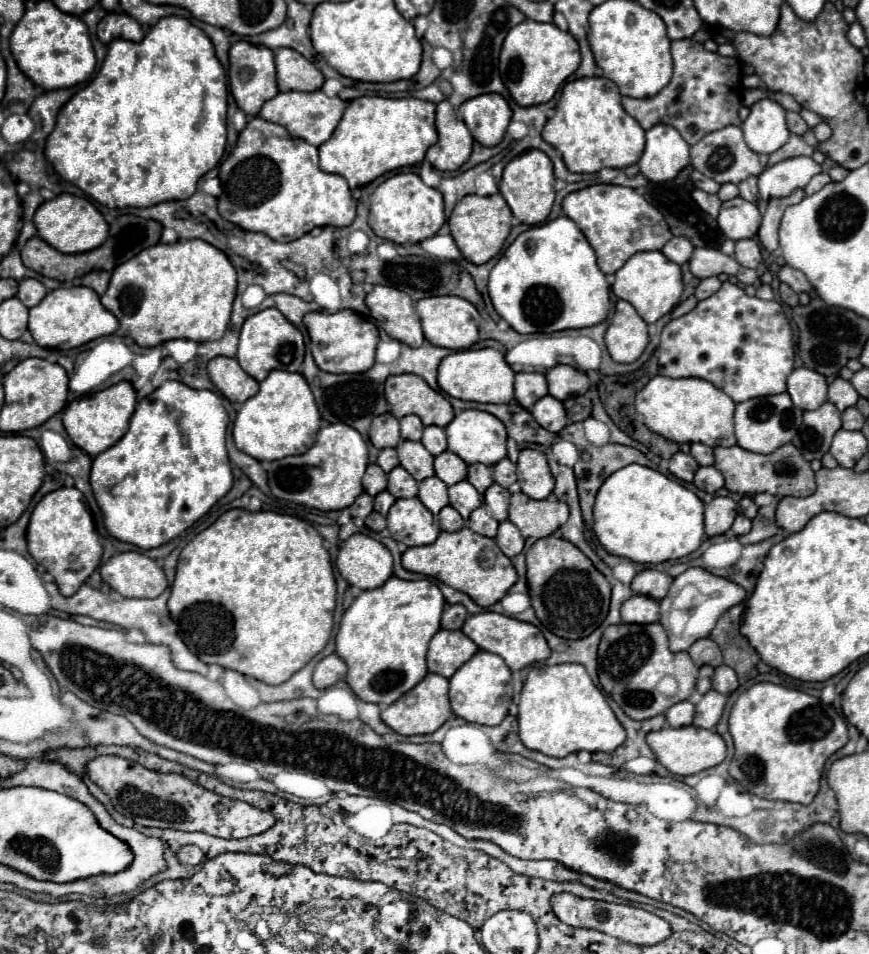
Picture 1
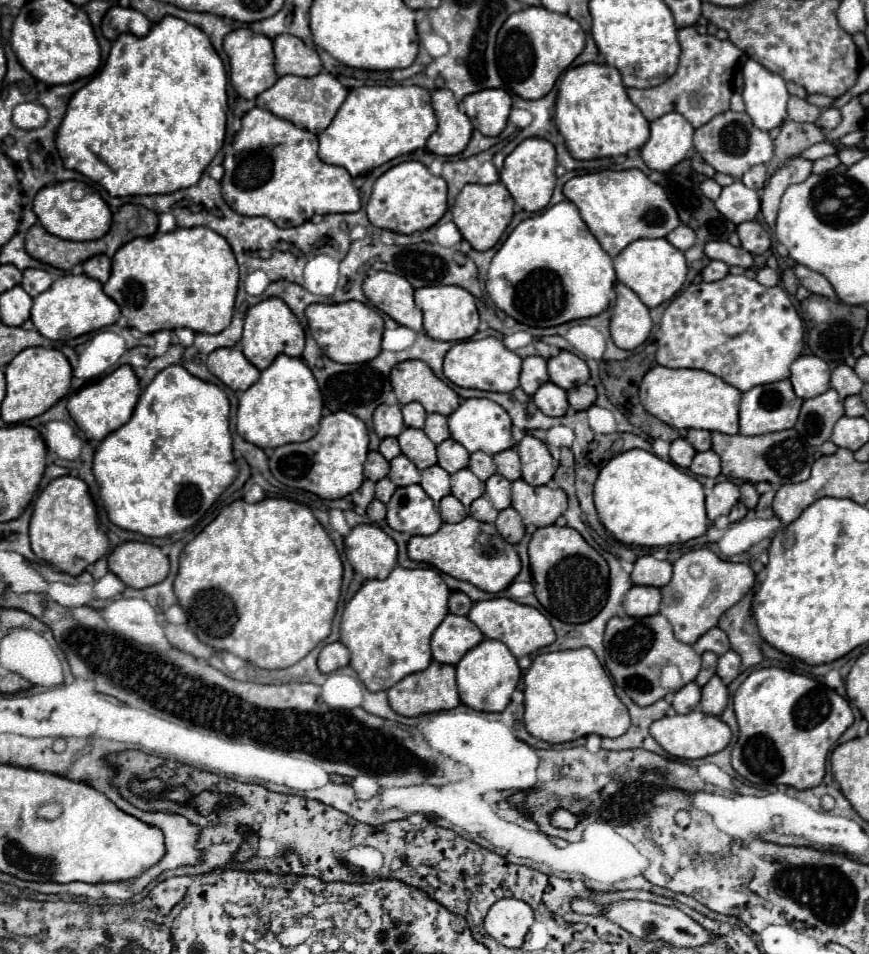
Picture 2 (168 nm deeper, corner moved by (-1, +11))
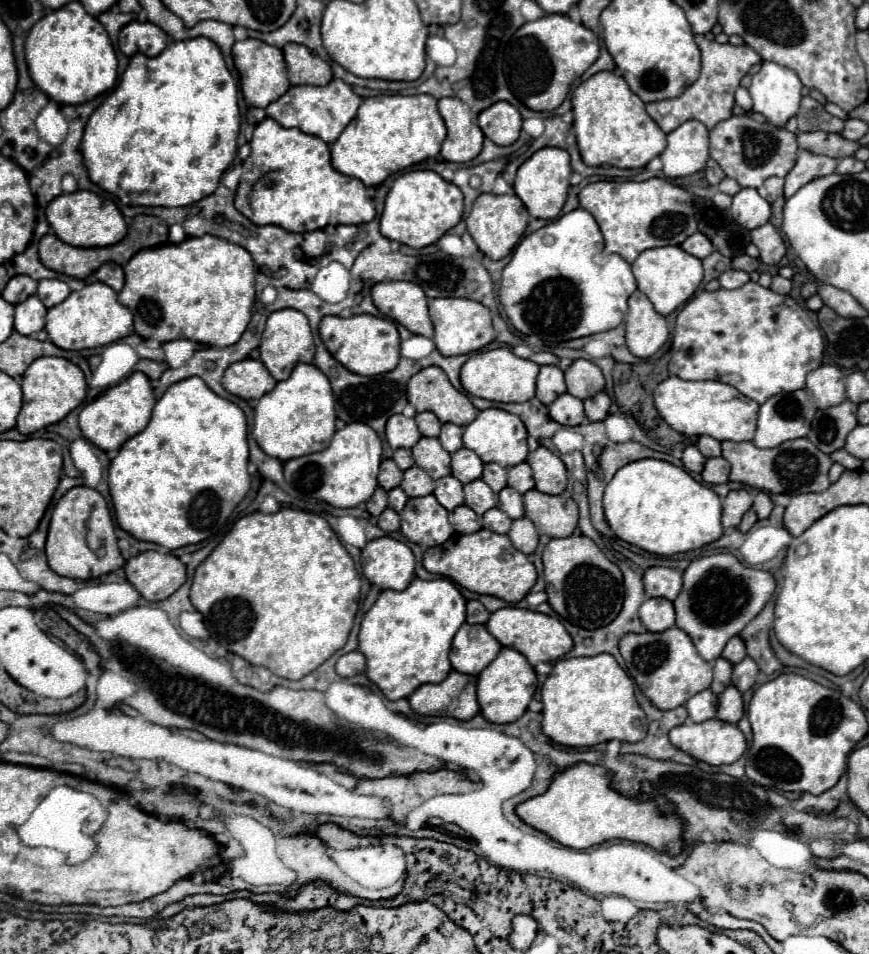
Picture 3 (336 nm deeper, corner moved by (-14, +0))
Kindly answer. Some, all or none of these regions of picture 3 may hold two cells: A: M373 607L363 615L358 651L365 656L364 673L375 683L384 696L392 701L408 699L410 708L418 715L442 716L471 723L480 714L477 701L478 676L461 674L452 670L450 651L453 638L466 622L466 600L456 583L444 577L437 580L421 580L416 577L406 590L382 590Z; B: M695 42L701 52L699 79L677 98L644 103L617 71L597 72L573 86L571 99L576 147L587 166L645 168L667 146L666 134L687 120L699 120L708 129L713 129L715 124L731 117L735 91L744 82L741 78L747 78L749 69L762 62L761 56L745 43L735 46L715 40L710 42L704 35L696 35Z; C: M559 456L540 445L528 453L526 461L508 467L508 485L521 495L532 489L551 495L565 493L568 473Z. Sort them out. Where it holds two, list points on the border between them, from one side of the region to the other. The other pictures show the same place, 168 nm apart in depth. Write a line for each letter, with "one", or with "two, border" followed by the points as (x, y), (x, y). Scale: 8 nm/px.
A: two, border (451, 669), (440, 681), (419, 685), (408, 698)
B: two, border (646, 103), (646, 113), (666, 133)
C: two, border (526, 460), (531, 469), (535, 488)

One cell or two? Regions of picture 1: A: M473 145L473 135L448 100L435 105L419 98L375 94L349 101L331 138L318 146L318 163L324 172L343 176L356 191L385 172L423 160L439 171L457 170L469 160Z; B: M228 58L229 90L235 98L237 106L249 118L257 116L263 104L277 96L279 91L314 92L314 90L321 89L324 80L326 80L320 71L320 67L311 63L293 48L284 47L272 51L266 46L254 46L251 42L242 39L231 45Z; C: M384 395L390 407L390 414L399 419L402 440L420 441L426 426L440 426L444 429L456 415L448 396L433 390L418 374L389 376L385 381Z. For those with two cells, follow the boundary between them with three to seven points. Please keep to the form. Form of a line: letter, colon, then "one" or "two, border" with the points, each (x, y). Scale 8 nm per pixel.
A: two, border (436, 105), (434, 124), (437, 139), (426, 150), (424, 159)
B: two, border (274, 51), (275, 81), (276, 86), (280, 90)
C: two, border (399, 419), (404, 415), (412, 413), (425, 426)

